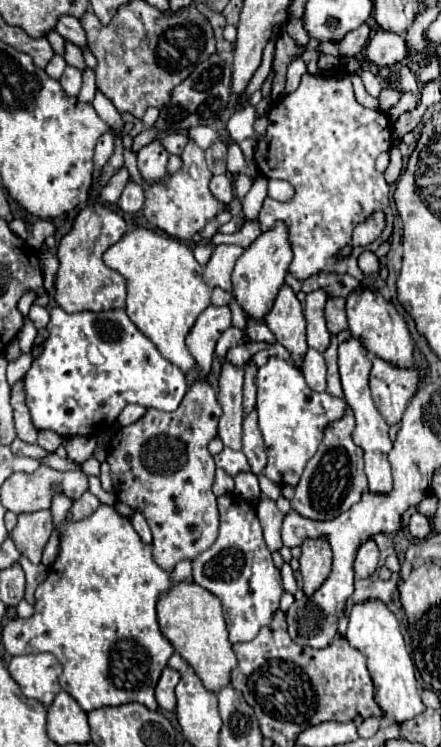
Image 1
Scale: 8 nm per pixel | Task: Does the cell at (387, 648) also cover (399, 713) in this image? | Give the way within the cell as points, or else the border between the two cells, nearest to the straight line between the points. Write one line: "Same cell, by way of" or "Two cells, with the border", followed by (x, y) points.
Same cell, by way of (392, 688)

